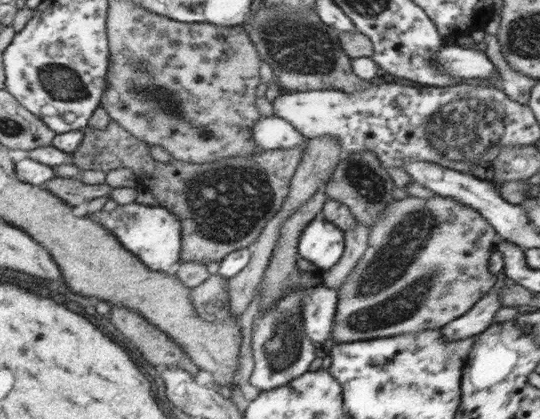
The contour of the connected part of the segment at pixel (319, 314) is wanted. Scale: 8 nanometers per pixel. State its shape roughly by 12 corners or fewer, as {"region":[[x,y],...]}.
{"region":[[310,287],[304,331],[318,344],[331,338],[338,316],[335,288]]}

